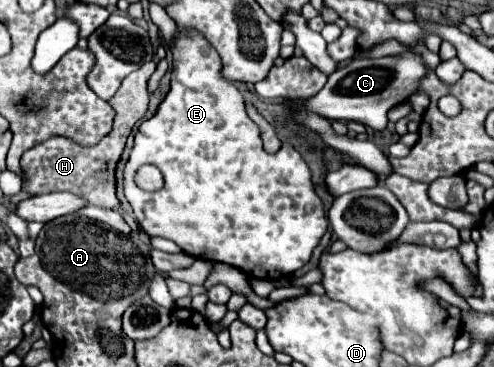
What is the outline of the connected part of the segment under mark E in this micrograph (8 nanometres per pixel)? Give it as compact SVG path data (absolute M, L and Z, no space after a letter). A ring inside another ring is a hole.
M177 29L175 33L175 39L169 47L171 51L171 91L167 93L167 97L163 99L163 103L159 105L157 113L143 121L135 133L135 143L133 143L133 149L131 149L131 155L125 163L125 173L123 173L123 189L125 189L125 197L129 201L129 205L133 207L133 213L137 217L137 223L139 227L149 235L149 237L163 237L163 239L169 239L173 243L177 243L187 255L193 255L197 259L207 259L207 261L215 261L215 263L227 263L227 265L233 265L237 269L241 269L247 277L253 277L253 279L269 279L269 281L279 281L279 279L285 279L289 275L293 275L297 269L301 269L309 259L311 259L311 253L313 249L319 245L321 237L325 235L327 227L329 227L329 221L327 221L327 215L325 215L325 209L323 209L323 201L319 199L319 195L315 193L315 187L313 187L313 181L311 181L311 169L307 167L307 163L303 161L303 157L299 155L299 151L289 145L287 141L281 145L281 149L275 153L275 155L269 155L265 153L263 145L261 145L261 133L259 133L259 127L249 119L247 111L245 111L245 103L243 103L243 95L241 91L231 83L227 81L223 75L221 75L221 57L217 55L217 51L209 45L209 41L205 41L205 37L191 29L191 31L183 31L183 29ZM141 165L155 165L163 177L165 177L165 185L161 191L155 191L155 193L147 193L143 189L139 189L133 181L133 175L135 171L141 167Z

